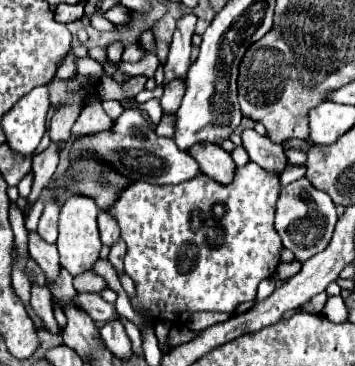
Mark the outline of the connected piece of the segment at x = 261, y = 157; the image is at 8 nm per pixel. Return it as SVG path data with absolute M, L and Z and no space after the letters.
M244 129L242 135L242 145L246 149L246 153L250 155L250 159L254 163L258 163L260 167L274 171L274 173L282 173L286 167L286 159L284 159L284 149L276 143L272 143L268 137L258 135L254 129Z

